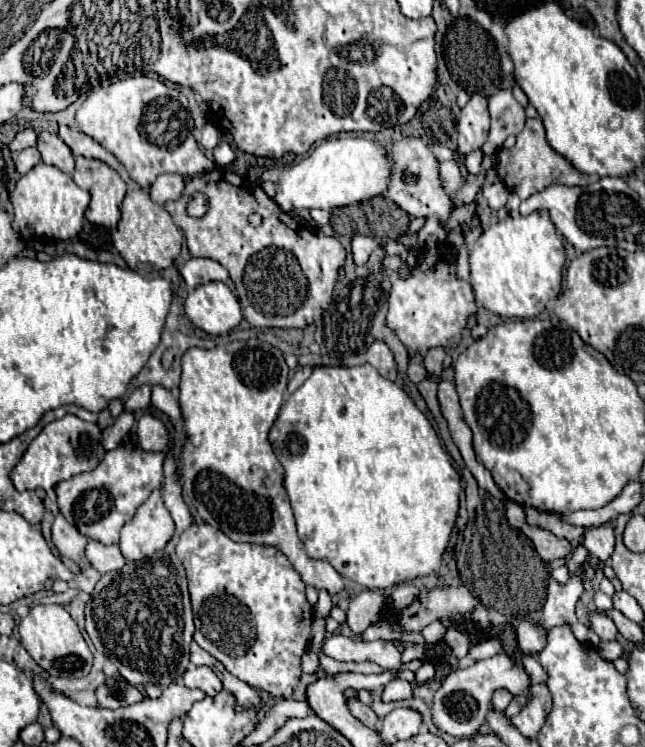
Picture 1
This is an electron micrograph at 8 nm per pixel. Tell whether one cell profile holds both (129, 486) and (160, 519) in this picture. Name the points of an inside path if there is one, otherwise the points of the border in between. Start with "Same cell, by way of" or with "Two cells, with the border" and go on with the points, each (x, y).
Two cells, with the border (118, 545), (123, 526), (135, 517), (137, 508), (155, 490), (159, 489), (162, 491)

